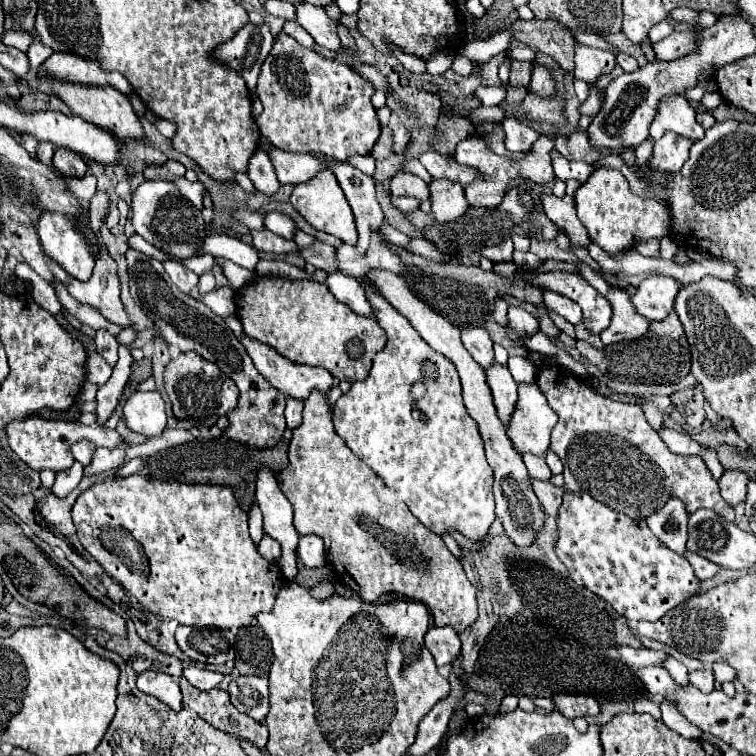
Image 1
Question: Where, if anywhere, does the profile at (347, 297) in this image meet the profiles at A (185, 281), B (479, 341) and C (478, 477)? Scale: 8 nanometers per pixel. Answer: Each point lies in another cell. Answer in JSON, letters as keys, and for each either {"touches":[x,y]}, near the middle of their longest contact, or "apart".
{"A":"apart","B":"apart","C":{"touches":[365,296]}}

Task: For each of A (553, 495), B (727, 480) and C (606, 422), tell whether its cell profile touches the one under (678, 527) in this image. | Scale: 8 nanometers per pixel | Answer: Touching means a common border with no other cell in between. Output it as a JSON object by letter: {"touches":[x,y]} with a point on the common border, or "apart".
{"A":"apart","B":"apart","C":{"touches":[667,501]}}

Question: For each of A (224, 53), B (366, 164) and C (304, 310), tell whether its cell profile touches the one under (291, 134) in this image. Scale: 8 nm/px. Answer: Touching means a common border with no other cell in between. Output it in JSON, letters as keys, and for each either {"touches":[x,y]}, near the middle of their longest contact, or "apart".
{"A":{"touches":[261,66]},"B":{"touches":[358,156]},"C":"apart"}

